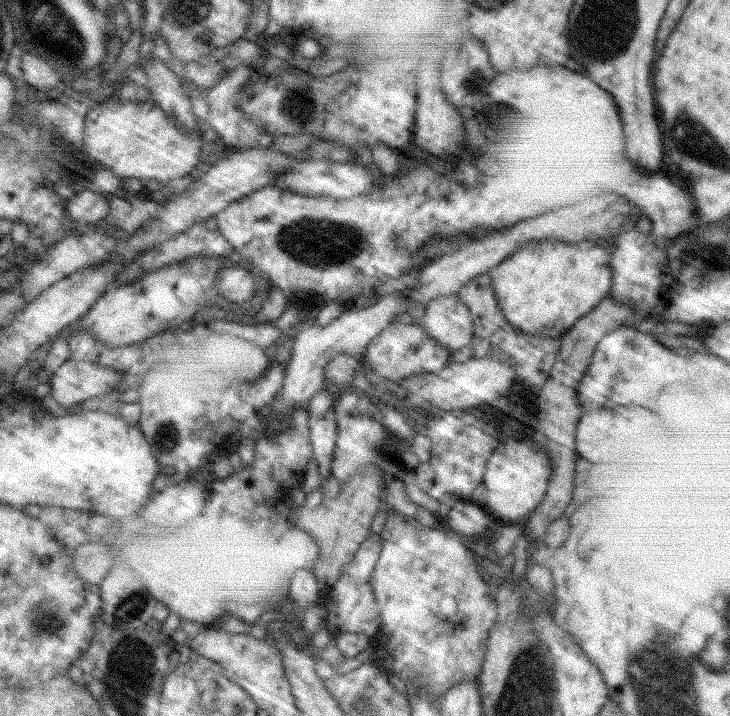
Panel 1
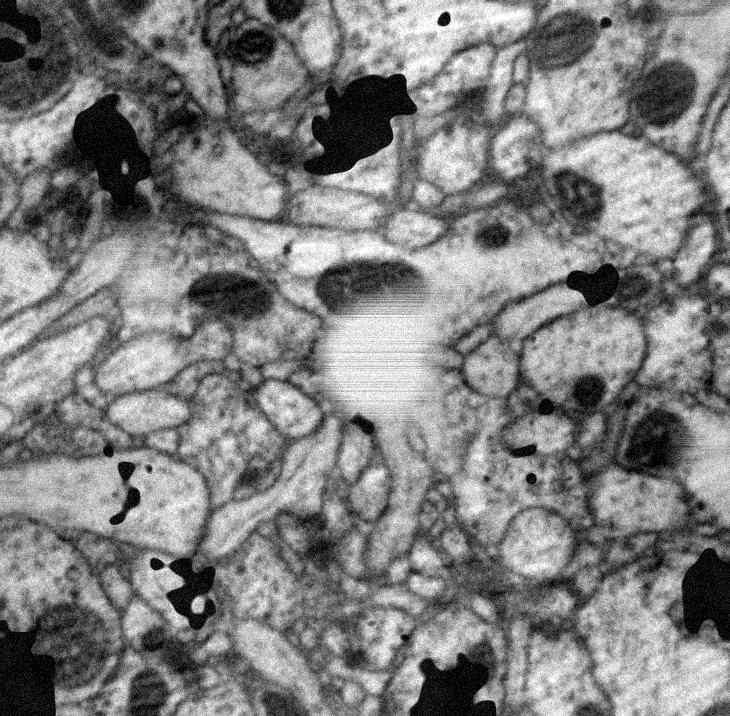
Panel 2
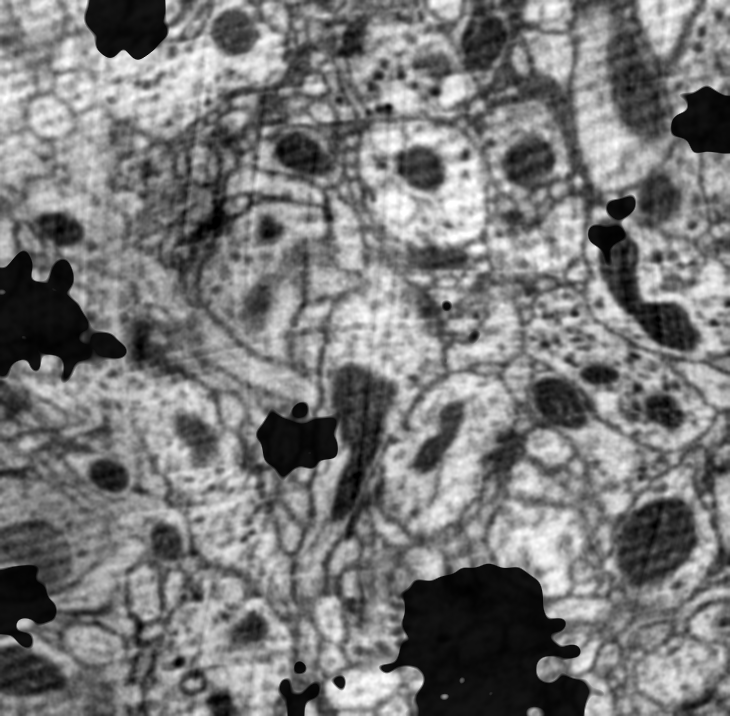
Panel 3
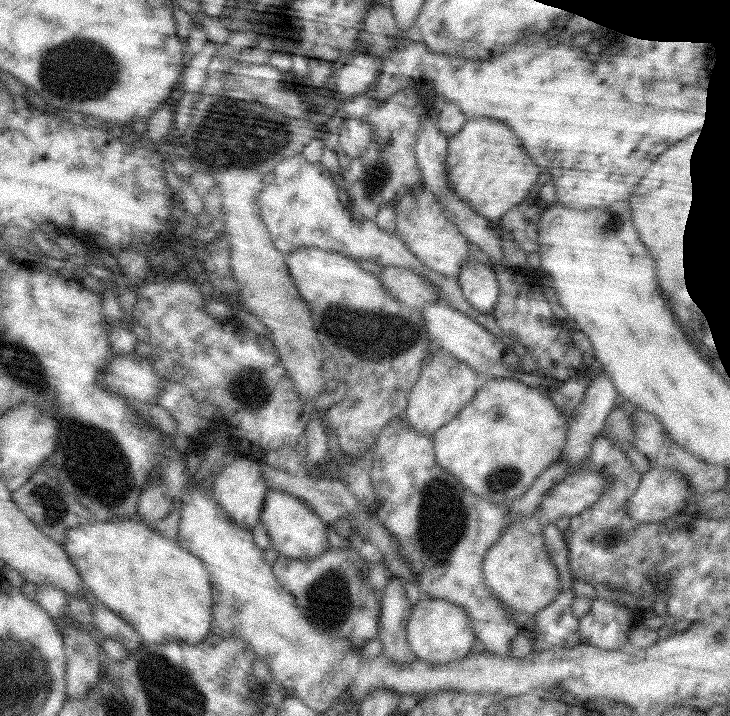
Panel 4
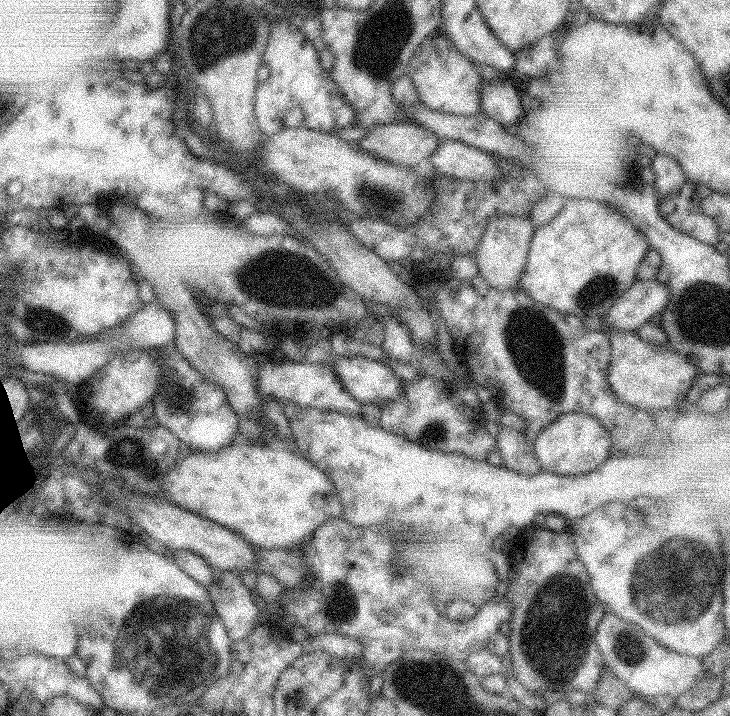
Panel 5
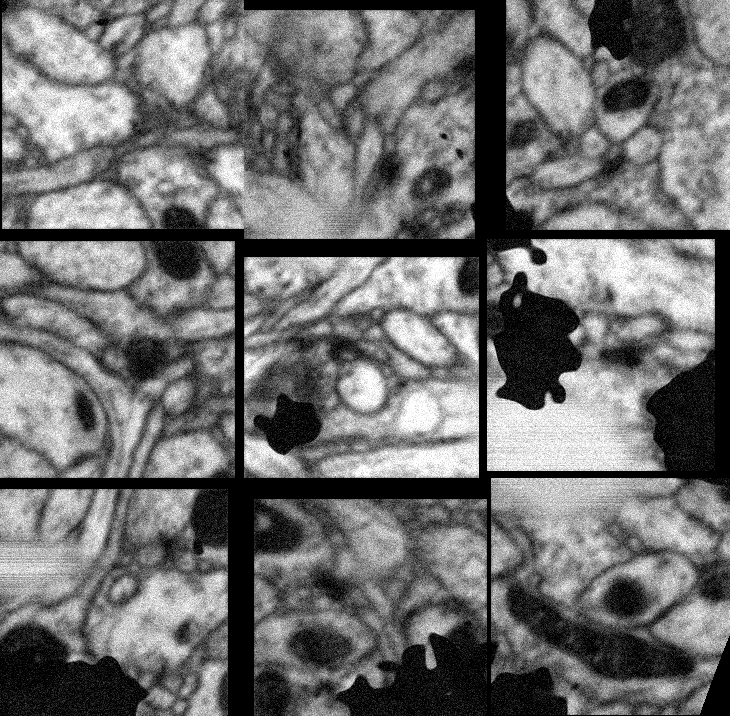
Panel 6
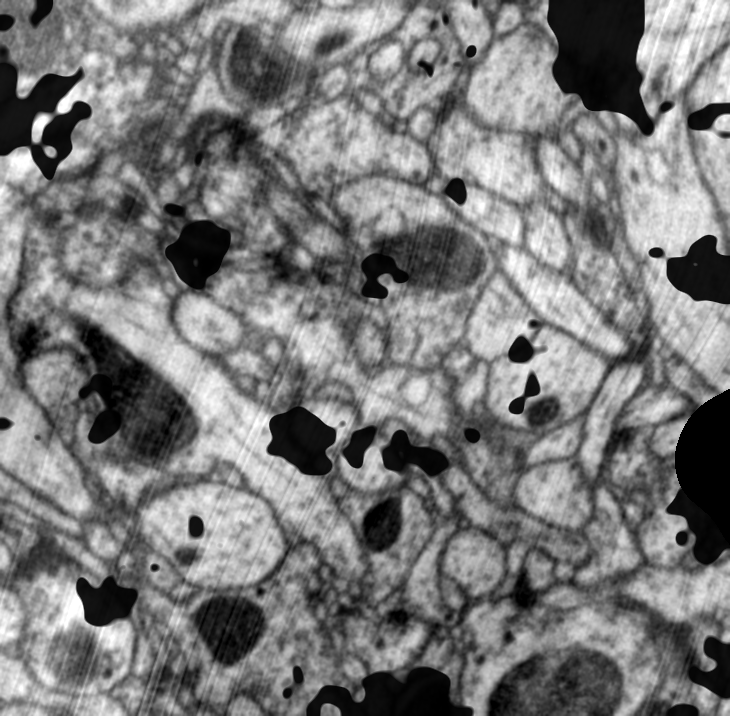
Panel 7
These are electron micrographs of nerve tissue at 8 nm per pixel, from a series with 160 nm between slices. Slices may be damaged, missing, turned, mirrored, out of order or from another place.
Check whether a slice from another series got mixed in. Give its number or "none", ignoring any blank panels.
3

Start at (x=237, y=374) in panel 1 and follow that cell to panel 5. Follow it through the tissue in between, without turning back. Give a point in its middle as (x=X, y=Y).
(x=368, y=381)

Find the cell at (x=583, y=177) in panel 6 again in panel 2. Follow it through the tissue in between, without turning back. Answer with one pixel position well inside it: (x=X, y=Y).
(x=307, y=464)

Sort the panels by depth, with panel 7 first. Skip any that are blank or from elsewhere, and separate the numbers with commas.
7, 4, 5, 2, 1, 6

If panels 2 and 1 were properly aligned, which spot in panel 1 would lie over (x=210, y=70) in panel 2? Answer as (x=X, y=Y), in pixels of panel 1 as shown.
(x=147, y=34)

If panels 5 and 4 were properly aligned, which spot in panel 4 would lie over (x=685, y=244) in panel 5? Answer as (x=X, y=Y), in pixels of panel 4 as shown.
(x=611, y=454)

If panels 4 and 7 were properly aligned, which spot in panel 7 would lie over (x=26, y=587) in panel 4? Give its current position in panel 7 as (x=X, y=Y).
(x=88, y=551)

